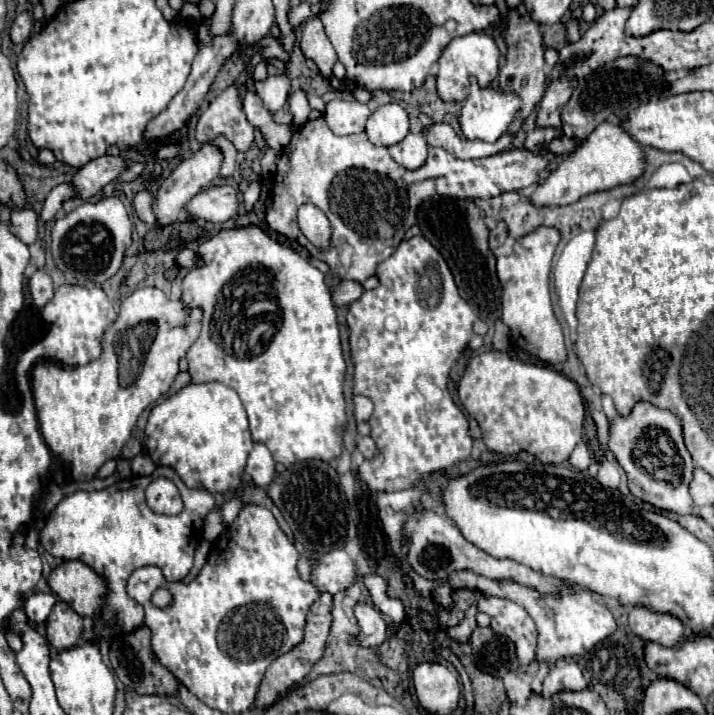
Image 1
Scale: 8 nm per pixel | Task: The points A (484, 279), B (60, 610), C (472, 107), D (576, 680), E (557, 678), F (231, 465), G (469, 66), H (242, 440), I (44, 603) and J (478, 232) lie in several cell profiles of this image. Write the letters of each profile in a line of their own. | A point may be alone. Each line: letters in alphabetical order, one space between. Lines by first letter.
A J
B
C
D E
F H
G
I

